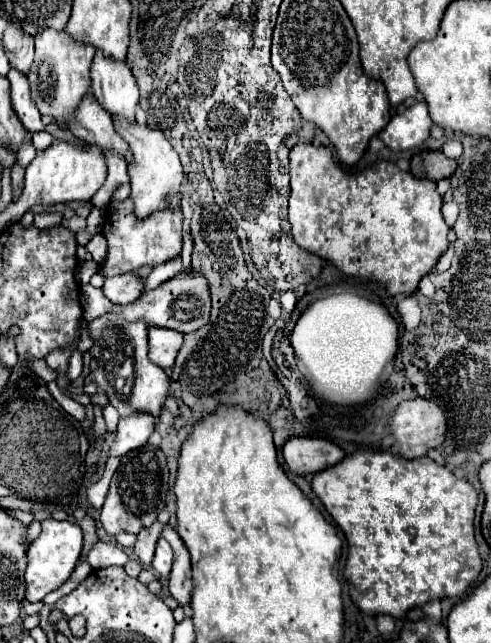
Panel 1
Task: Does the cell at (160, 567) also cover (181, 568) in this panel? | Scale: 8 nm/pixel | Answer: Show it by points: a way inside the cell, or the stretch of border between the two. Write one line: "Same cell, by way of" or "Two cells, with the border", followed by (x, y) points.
Two cells, with the border (161, 536), (164, 539), (166, 539), (166, 541), (168, 541), (168, 543), (172, 546), (174, 552), (174, 564), (170, 576), (167, 580)

